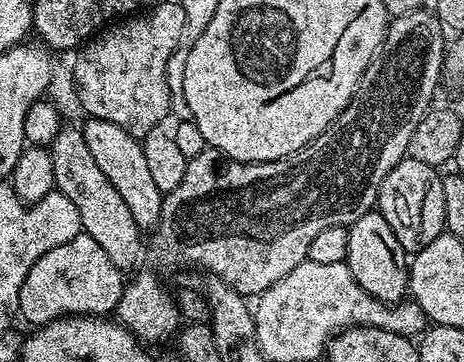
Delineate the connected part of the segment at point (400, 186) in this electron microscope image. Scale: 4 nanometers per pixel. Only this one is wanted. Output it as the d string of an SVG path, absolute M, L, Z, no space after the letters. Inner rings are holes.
M407 157L394 165L390 173L386 173L376 201L382 217L386 217L390 229L394 229L394 237L398 237L398 245L402 245L405 253L426 249L426 245L430 245L434 237L445 234L446 205L442 197L443 184L444 180L437 168Z

